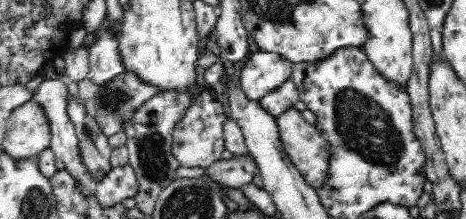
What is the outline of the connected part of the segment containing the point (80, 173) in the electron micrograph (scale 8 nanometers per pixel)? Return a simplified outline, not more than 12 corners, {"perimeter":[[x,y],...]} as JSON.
{"perimeter":[[45,78],[32,100],[51,127],[50,146],[83,193],[97,183],[78,158],[77,133],[67,110],[68,85]]}

